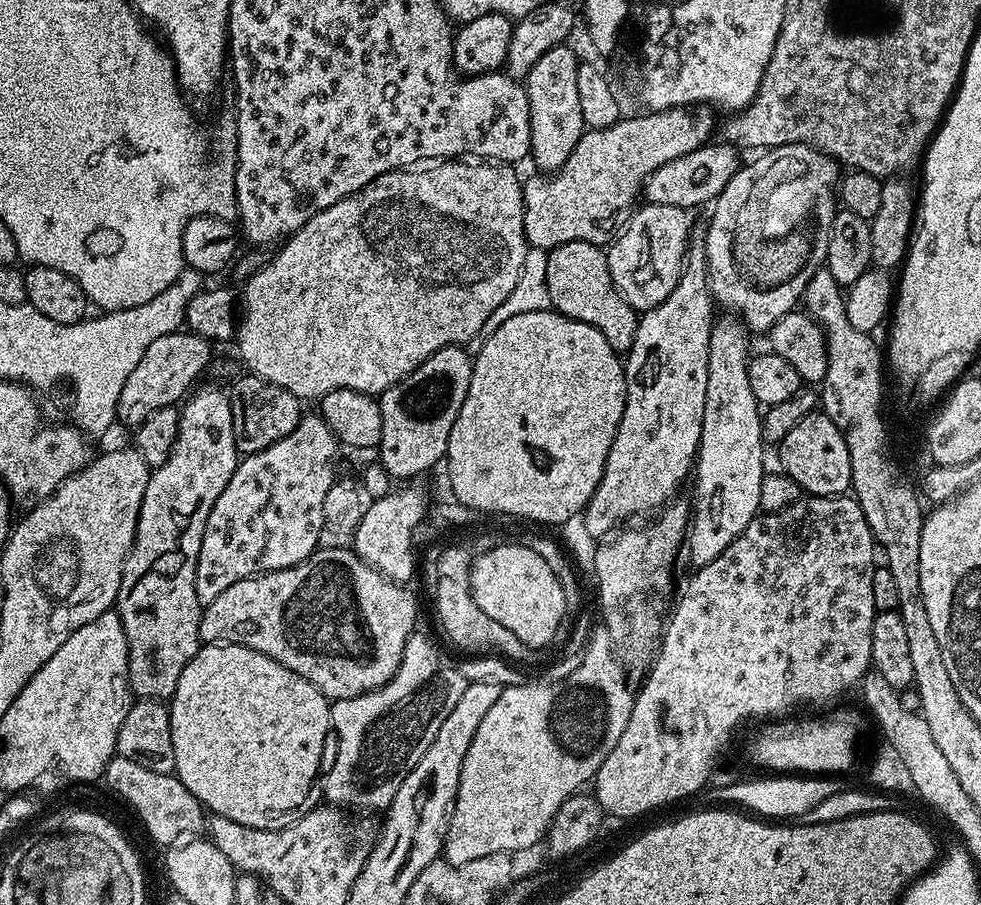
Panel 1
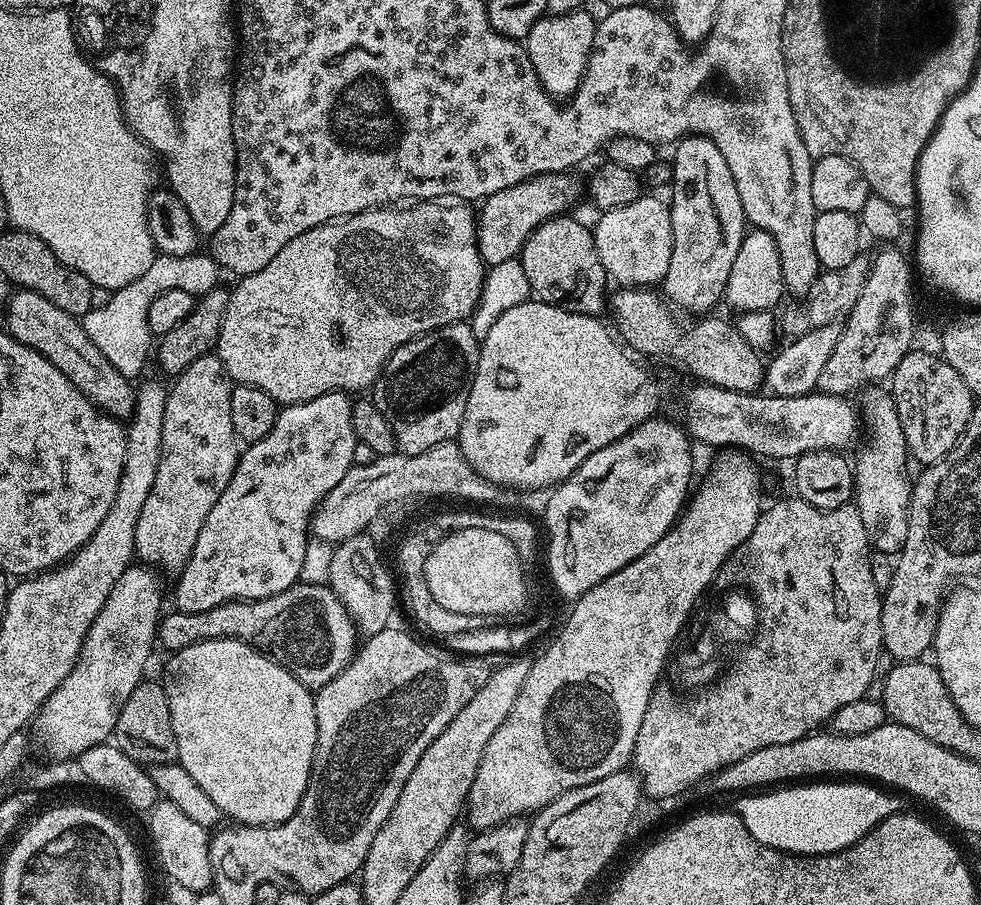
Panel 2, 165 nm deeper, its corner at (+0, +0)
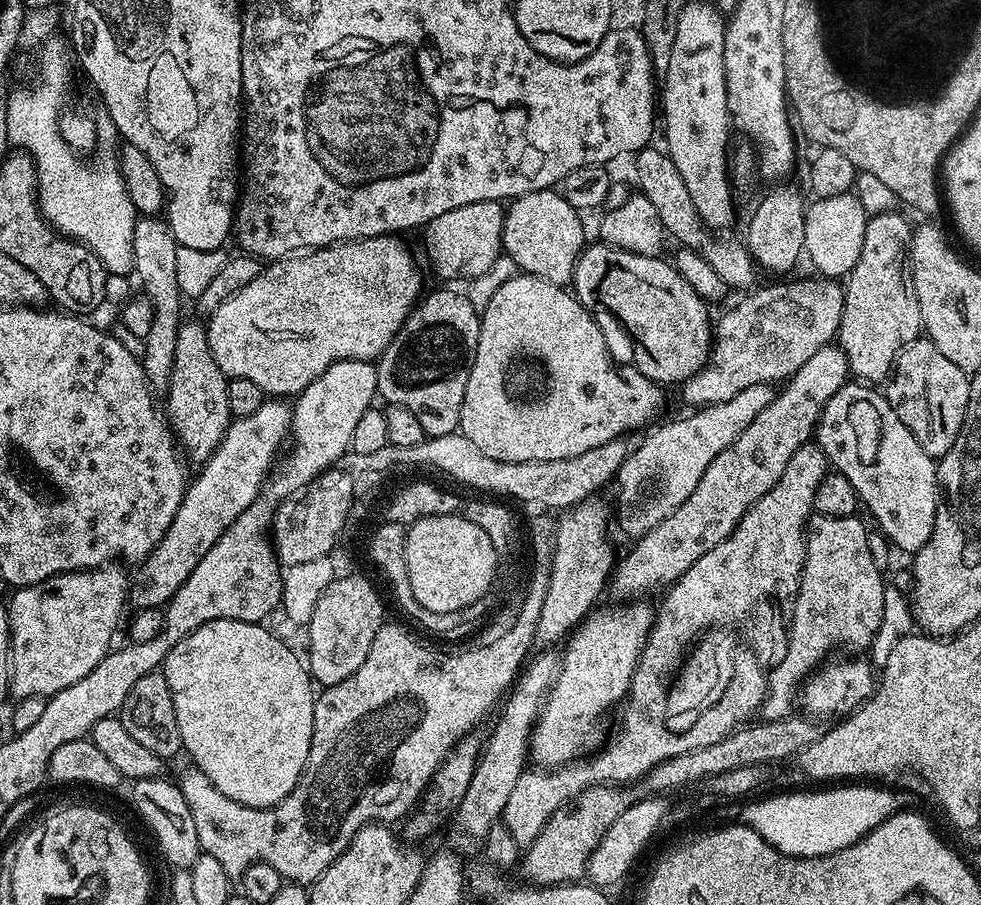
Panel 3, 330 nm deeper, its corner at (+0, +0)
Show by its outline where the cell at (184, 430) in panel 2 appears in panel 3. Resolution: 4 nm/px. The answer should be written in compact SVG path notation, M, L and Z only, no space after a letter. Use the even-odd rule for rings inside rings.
M185 319L178 330L178 342L174 345L174 370L168 379L168 423L183 455L196 466L202 466L214 454L222 442L228 425L233 419L226 402L226 386L229 377L214 362L210 354L208 329L203 323Z

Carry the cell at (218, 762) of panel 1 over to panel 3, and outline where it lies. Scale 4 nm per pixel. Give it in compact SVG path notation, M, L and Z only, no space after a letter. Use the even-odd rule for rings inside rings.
M215 620L206 622L194 634L182 638L174 647L167 649L164 664L162 660L162 671L166 682L170 686L170 694L174 698L174 714L178 718L178 734L180 742L185 753L192 755L191 763L214 782L226 798L234 798L234 802L242 802L242 806L251 808L273 808L282 798L286 798L294 790L294 786L300 781L302 770L308 761L310 754L310 742L312 741L312 727L314 726L314 681L306 667L305 661L300 660L271 632L270 629L264 628L263 623L251 624L250 622L238 622L237 620Z

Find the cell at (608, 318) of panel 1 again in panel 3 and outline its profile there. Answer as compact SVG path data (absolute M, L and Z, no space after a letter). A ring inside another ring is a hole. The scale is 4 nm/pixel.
M544 188L540 192L531 192L518 196L507 205L504 214L504 246L503 255L514 258L517 269L529 276L537 276L551 284L571 285L572 275L576 269L576 260L586 247L584 240L584 224L580 221L581 213L559 191Z

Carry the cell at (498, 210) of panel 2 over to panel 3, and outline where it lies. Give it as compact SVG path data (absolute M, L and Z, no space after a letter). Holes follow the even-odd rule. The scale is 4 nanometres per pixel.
M483 200L470 202L466 206L458 206L454 210L446 210L446 214L438 214L432 223L423 225L424 252L432 256L432 268L441 276L441 281L452 282L455 276L461 276L464 282L472 280L478 274L490 270L494 258L502 255L504 246L504 214L506 208L499 200Z

